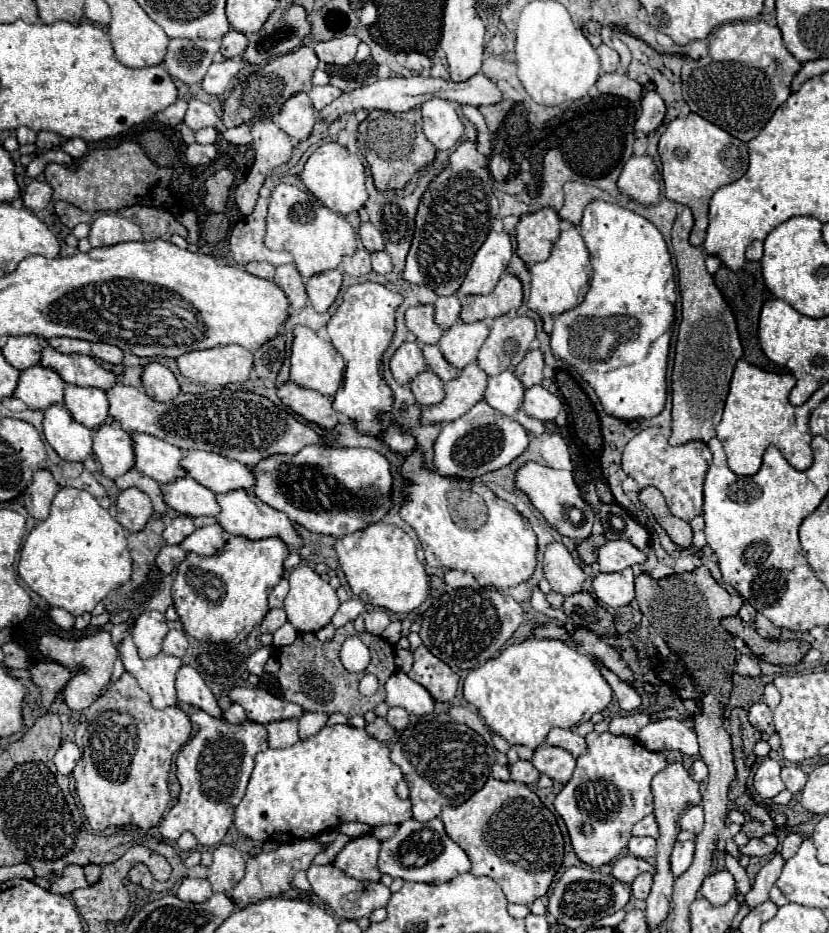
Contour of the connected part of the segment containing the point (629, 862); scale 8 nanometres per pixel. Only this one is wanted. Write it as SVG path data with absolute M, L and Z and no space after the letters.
M623 855L623 857L617 857L611 865L611 875L623 883L631 883L635 879L635 875L643 873L643 871L649 871L653 873L653 865L649 865L645 859L639 859L639 857L633 857L633 855Z

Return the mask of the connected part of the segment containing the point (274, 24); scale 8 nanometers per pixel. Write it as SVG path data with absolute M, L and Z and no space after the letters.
M287 5L275 9L265 25L249 35L249 45L243 59L253 65L263 65L277 55L291 53L301 47L303 39L311 33L311 23L307 21L307 11L301 5Z

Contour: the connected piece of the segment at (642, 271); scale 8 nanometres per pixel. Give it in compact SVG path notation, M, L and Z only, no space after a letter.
M591 201L583 211L581 235L591 253L593 277L591 287L575 309L561 313L551 331L551 351L555 357L569 361L581 377L595 389L603 409L613 417L649 419L665 409L667 401L667 359L671 347L671 325L675 321L673 303L677 285L673 277L671 255L661 231L629 209L605 201Z

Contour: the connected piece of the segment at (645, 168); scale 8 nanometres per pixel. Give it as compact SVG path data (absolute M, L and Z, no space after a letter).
M633 155L619 177L619 189L641 205L655 205L661 197L657 165L649 155Z

